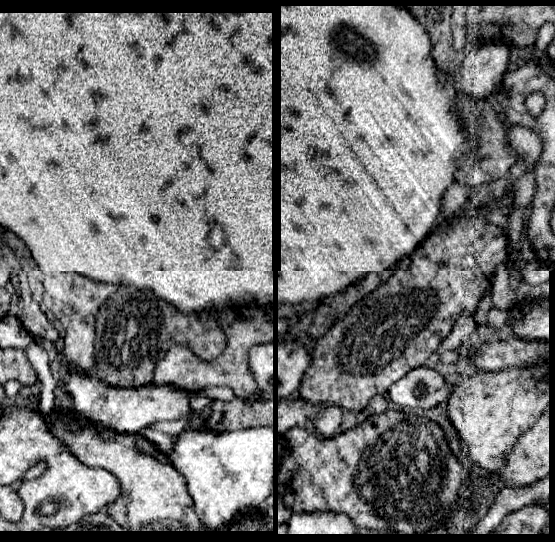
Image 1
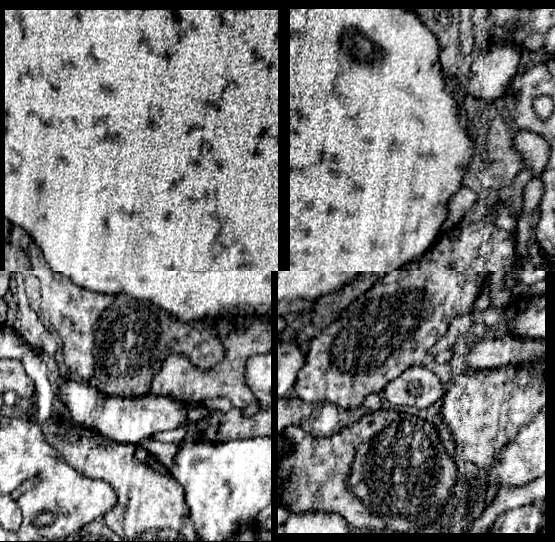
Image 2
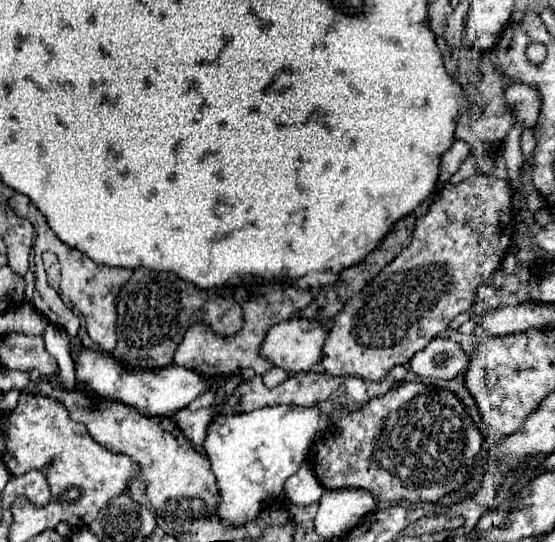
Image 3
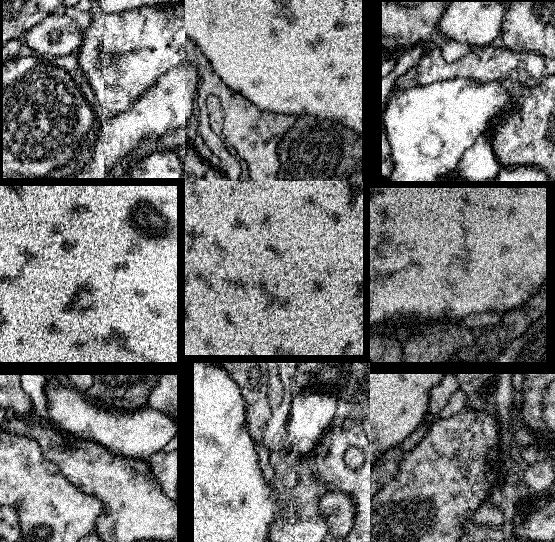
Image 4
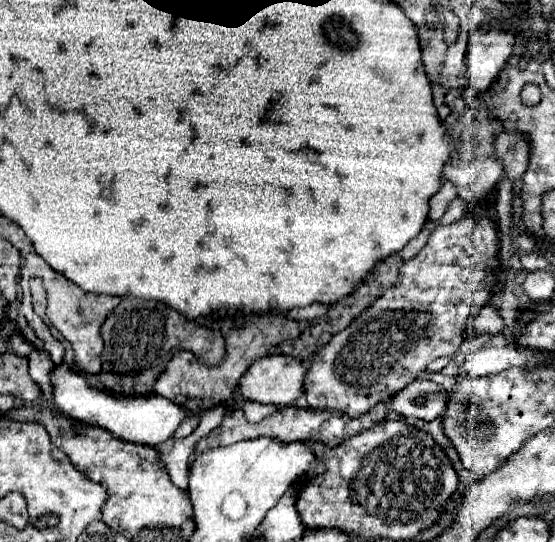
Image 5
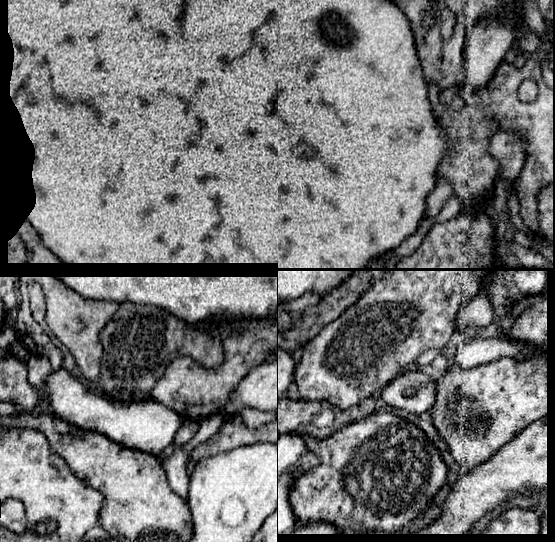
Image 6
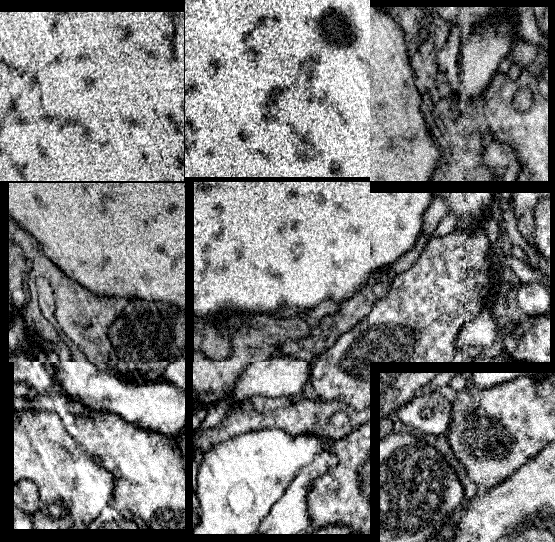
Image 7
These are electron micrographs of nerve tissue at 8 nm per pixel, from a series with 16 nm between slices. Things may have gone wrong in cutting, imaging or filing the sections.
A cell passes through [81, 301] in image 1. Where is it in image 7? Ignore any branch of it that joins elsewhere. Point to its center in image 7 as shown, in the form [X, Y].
[84, 317]

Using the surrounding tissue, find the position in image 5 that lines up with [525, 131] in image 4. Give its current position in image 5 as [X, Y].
[328, 491]

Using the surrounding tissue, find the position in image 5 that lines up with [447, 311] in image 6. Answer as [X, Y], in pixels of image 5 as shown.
[456, 320]

